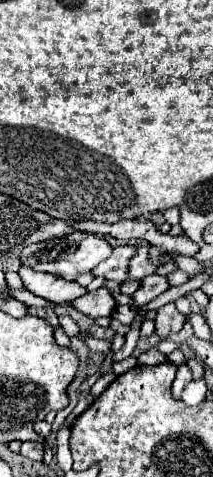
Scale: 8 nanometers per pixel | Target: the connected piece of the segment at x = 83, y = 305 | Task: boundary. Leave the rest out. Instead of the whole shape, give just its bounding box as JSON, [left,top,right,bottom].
[68,287,116,319]

